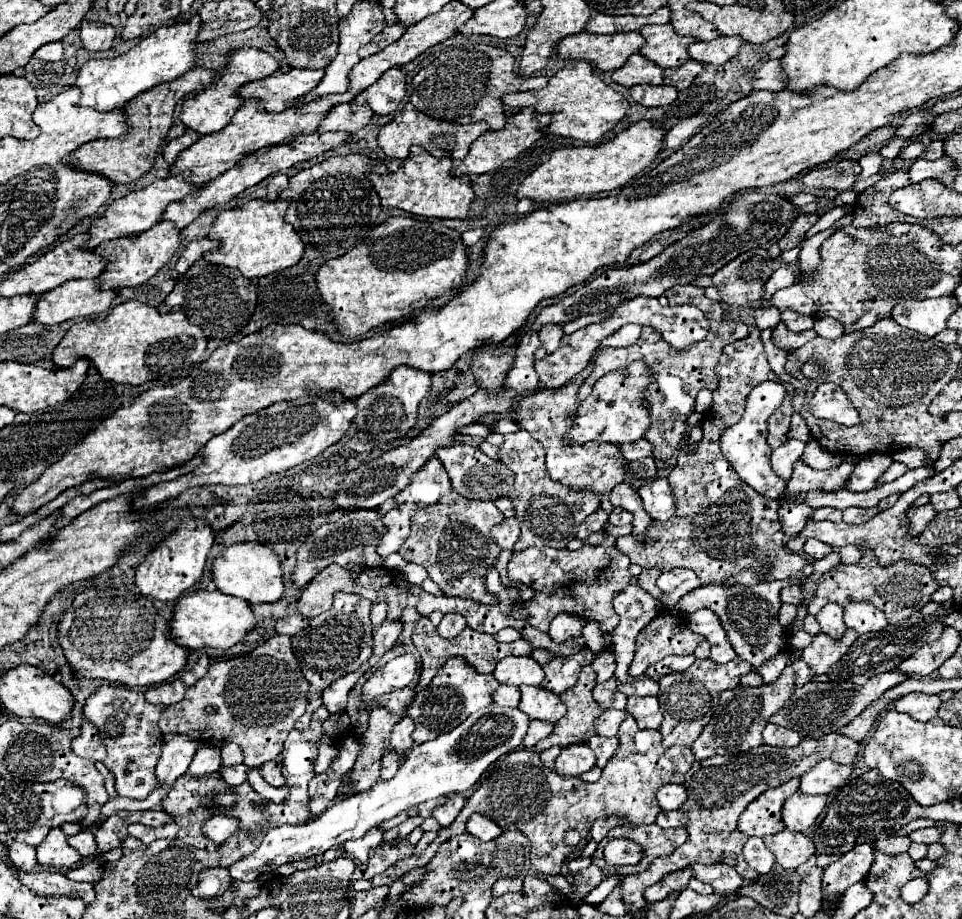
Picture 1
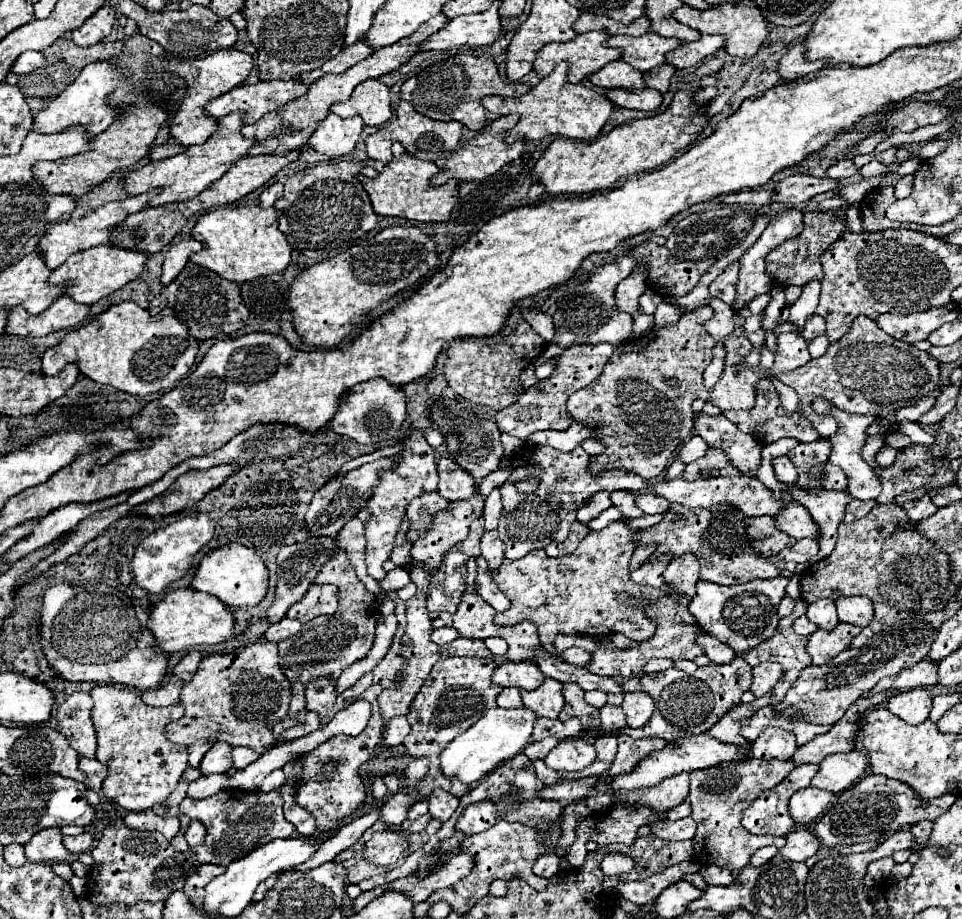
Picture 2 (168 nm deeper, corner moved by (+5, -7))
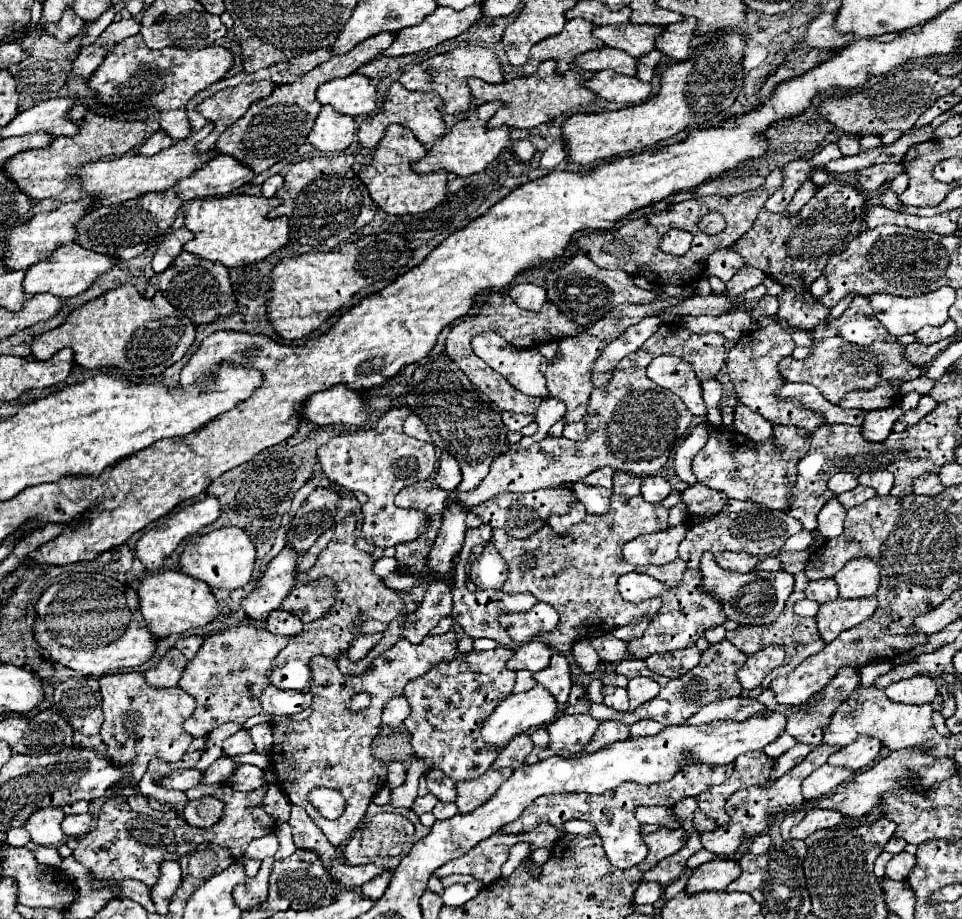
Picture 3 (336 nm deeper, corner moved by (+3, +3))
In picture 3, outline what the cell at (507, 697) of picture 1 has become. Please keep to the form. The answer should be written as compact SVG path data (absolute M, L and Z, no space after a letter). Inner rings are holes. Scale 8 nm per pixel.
M518 671L518 677L516 677L516 685L514 685L514 693L522 693L522 691L528 691L532 685L536 685L536 681L532 679L532 673L530 673L530 671Z

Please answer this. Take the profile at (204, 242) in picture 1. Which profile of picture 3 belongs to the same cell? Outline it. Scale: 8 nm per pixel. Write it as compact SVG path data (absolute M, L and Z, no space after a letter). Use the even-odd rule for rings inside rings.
M186 227L168 233L164 237L164 241L158 245L158 251L156 251L154 259L152 259L152 269L156 273L166 271L170 267L170 263L182 253L182 245L188 243L190 239L192 239L192 231L188 231Z

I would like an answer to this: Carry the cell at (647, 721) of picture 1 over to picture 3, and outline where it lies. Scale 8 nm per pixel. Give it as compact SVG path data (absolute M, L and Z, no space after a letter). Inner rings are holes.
M634 677L634 679L630 679L626 691L628 691L628 697L630 697L630 709L636 709L638 705L654 699L658 695L660 687L650 677Z

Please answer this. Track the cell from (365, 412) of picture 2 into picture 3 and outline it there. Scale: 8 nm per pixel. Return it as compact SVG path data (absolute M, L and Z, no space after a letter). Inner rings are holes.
M334 385L322 393L308 397L302 405L300 415L302 419L316 425L344 423L364 427L364 423L368 421L362 393L348 389L346 385Z

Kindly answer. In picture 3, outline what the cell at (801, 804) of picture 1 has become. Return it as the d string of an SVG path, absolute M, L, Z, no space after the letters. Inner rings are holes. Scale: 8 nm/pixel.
M822 765L812 775L808 775L802 783L804 799L820 799L828 793L832 793L840 783L850 779L854 771L848 771L848 767L832 767Z

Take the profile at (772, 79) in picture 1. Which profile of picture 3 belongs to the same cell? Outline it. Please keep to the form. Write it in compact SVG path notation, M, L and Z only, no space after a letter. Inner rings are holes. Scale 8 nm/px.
M822 11L808 27L806 43L814 47L846 47L856 37L854 35L836 35L836 29L832 27L836 19L836 11Z

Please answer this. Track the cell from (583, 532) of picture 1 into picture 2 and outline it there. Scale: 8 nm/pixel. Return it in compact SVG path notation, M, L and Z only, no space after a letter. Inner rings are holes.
M596 493L586 505L582 505L582 509L578 509L578 523L588 525L594 517L604 513L608 507L612 507L608 493Z

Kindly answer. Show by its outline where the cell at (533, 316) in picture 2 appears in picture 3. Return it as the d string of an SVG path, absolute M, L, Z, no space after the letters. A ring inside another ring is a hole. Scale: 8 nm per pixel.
M520 283L510 287L508 295L516 301L516 305L524 309L540 309L546 303L546 289L532 285L532 283Z

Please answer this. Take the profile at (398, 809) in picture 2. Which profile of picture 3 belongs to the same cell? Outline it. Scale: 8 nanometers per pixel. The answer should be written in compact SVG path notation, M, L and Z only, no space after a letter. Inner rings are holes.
M498 645L492 651L472 651L468 655L460 653L456 659L438 663L426 675L408 681L408 685L404 687L404 697L410 703L410 715L408 719L404 719L404 727L410 733L412 739L410 743L416 751L416 757L432 759L434 761L432 767L442 769L454 783L482 777L498 755L496 747L484 747L484 743L480 743L478 739L480 739L480 723L496 709L496 705L502 699L506 699L512 693L516 673L506 667L506 661L510 657L512 657L512 649L504 645Z

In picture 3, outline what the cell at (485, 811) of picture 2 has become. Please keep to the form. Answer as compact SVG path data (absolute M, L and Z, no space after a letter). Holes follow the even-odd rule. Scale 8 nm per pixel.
M490 769L480 779L474 779L468 783L458 783L456 785L458 811L468 813L468 811L474 811L476 807L480 807L482 803L486 803L512 773L514 773L512 769L502 769L502 771Z

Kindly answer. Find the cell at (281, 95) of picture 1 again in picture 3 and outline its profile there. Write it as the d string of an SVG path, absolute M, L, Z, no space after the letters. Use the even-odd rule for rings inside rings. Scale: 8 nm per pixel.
M270 81L238 85L232 89L222 89L212 97L204 99L202 103L198 103L196 111L214 125L214 131L208 135L208 139L200 143L196 151L210 151L218 137L222 135L222 131L226 131L236 119L240 119L256 99L268 97L274 91L274 87L276 85Z

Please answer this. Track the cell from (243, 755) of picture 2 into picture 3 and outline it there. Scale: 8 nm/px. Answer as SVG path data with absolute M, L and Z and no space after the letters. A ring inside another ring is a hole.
M262 723L262 725L254 725L250 729L252 741L256 745L256 753L268 753L272 747L272 725Z

